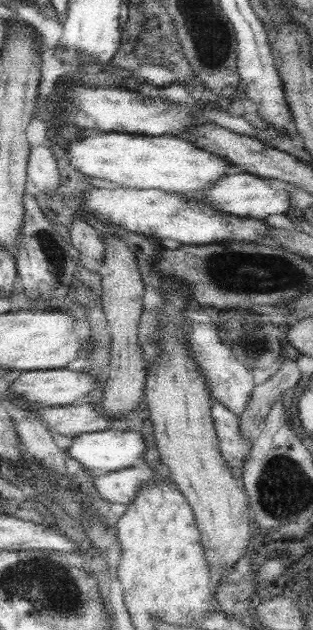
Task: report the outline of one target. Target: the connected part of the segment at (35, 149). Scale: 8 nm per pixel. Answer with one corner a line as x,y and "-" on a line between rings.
45,143
29,146
26,163
26,179
38,193
51,196
58,187
58,167
52,150

